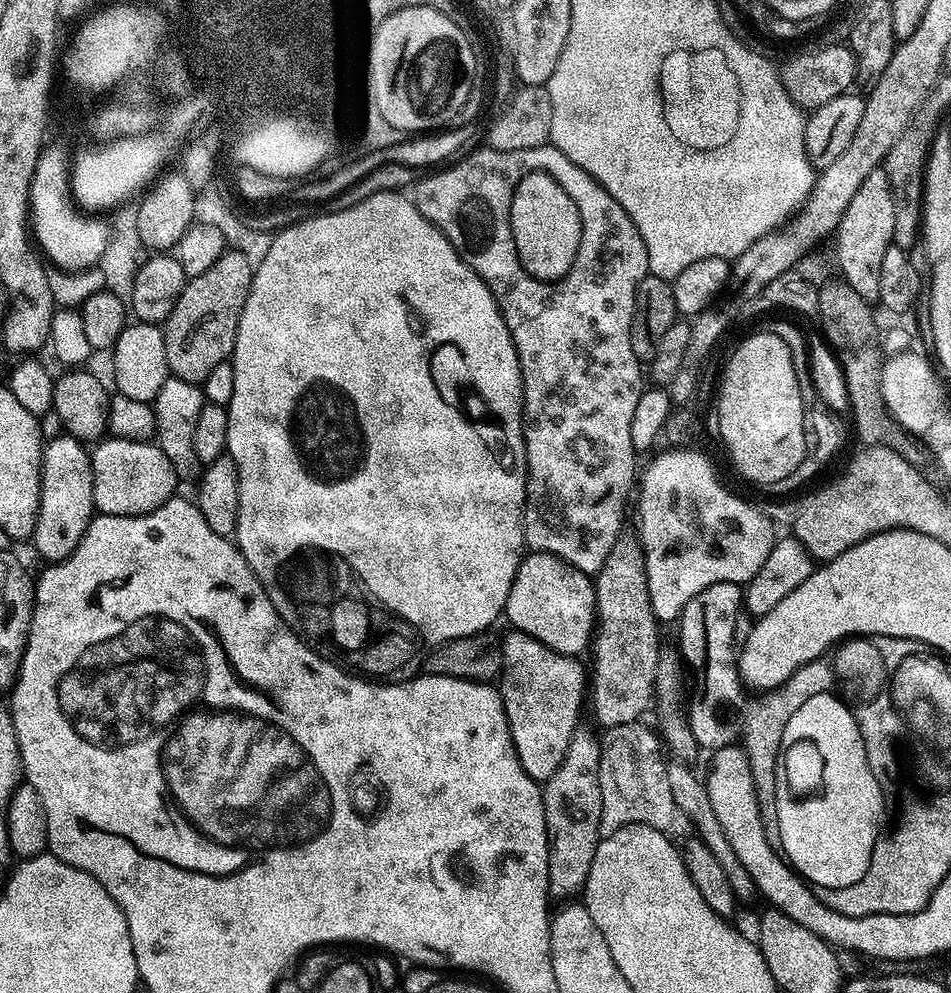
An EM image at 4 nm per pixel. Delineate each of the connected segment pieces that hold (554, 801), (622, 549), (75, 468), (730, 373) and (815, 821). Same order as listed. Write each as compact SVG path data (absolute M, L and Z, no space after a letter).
M577 726L574 730L570 746L566 746L566 758L562 758L562 766L558 766L552 777L542 784L544 817L548 831L548 895L553 901L568 902L583 893L596 848L601 842L599 822L602 818L602 790L599 788L599 763L602 762L603 746L601 737L584 727Z
M621 531L614 546L610 546L610 554L606 554L606 562L602 562L600 571L594 576L598 633L594 642L596 662L593 672L592 669L590 672L590 706L592 704L594 708L597 722L602 724L601 726L605 729L619 726L622 723L639 721L644 716L643 712L647 708L649 711L653 707L656 672L660 668L662 655L662 649L660 649L661 625L657 621L654 606L650 602L644 546L640 543L639 535L635 531L628 531Z
M60 434L57 440L49 439L44 445L44 461L40 467L40 509L36 529L31 539L31 543L36 544L37 554L44 559L44 562L59 562L67 558L76 549L78 542L82 542L93 515L94 478L89 449L81 441L67 434Z
M767 330L746 337L733 350L724 368L720 401L716 404L720 436L737 470L761 486L786 478L804 458L804 414L798 378L786 342L774 338Z
M824 691L808 698L806 702L796 708L792 718L784 728L780 746L781 753L778 755L772 770L777 778L772 803L774 803L776 810L776 826L782 844L782 846L780 845L781 851L793 869L799 872L807 882L819 889L832 889L832 812L876 812L876 792L884 792L880 783L874 778L873 771L870 770L869 763L866 761L865 742L861 725L857 717L855 720L853 714L848 710L846 706L848 704L843 699L840 700L832 695L832 692Z

